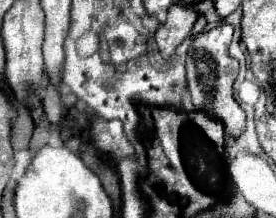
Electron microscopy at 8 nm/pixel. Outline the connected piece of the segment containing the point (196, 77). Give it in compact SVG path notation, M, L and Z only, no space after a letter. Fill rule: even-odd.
M221 23L215 29L205 31L195 39L191 39L191 47L187 53L187 83L189 83L195 109L221 121L225 125L225 133L237 137L245 129L247 115L233 99L233 81L237 79L239 63L229 55L231 37L233 37L233 25Z

